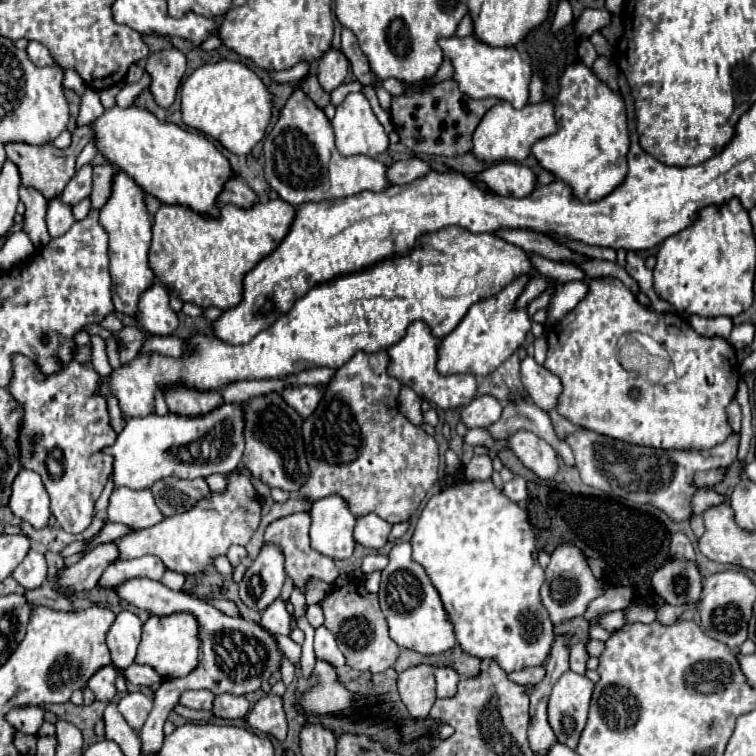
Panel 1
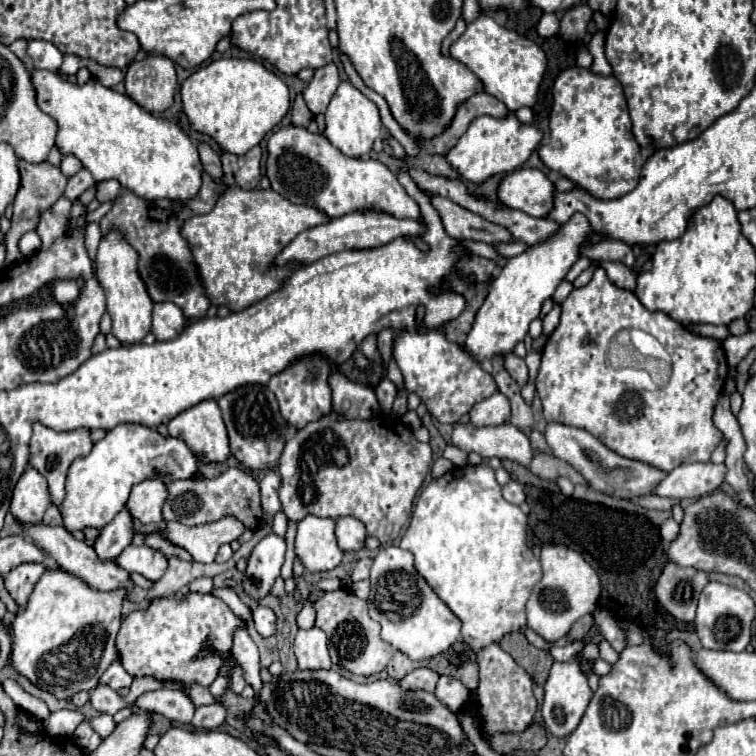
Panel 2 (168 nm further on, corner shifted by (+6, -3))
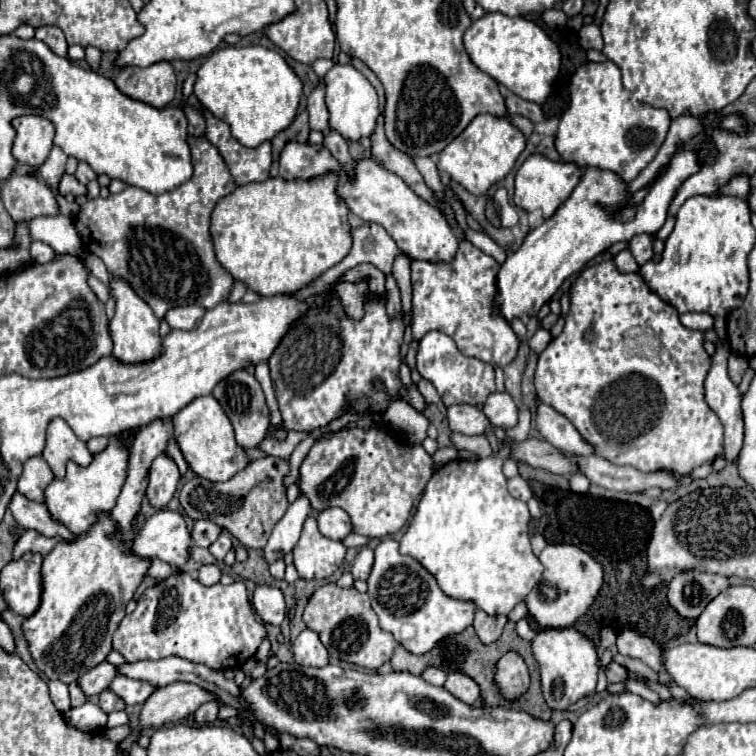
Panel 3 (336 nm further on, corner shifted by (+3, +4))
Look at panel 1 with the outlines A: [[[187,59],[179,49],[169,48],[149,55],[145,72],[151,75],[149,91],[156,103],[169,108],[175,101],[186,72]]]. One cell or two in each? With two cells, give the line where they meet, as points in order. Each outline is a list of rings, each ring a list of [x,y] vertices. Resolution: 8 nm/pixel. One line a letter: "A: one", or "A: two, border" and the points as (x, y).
A: one

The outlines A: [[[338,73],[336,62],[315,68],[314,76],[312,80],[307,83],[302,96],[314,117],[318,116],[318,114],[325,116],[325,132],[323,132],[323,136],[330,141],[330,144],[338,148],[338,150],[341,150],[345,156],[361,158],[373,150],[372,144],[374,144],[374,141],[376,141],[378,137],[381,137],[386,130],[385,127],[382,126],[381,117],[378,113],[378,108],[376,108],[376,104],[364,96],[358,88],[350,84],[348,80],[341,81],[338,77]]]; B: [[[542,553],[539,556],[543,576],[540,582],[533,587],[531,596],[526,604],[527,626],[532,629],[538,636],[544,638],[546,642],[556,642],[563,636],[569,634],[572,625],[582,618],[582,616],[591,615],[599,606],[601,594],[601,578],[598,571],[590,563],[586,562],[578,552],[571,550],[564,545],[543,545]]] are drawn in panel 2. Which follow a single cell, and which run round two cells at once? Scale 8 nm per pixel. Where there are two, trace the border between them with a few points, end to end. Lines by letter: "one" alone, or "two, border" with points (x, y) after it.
A: two, border (341, 81), (329, 99), (325, 111), (322, 113)
B: one

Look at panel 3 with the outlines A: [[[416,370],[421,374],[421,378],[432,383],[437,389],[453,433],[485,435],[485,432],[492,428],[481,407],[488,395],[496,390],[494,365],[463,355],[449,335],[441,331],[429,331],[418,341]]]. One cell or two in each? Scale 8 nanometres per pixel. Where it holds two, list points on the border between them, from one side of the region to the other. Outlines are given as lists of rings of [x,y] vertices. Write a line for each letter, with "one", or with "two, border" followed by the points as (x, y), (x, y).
A: two, border (480, 407), (475, 404), (453, 403), (444, 409)

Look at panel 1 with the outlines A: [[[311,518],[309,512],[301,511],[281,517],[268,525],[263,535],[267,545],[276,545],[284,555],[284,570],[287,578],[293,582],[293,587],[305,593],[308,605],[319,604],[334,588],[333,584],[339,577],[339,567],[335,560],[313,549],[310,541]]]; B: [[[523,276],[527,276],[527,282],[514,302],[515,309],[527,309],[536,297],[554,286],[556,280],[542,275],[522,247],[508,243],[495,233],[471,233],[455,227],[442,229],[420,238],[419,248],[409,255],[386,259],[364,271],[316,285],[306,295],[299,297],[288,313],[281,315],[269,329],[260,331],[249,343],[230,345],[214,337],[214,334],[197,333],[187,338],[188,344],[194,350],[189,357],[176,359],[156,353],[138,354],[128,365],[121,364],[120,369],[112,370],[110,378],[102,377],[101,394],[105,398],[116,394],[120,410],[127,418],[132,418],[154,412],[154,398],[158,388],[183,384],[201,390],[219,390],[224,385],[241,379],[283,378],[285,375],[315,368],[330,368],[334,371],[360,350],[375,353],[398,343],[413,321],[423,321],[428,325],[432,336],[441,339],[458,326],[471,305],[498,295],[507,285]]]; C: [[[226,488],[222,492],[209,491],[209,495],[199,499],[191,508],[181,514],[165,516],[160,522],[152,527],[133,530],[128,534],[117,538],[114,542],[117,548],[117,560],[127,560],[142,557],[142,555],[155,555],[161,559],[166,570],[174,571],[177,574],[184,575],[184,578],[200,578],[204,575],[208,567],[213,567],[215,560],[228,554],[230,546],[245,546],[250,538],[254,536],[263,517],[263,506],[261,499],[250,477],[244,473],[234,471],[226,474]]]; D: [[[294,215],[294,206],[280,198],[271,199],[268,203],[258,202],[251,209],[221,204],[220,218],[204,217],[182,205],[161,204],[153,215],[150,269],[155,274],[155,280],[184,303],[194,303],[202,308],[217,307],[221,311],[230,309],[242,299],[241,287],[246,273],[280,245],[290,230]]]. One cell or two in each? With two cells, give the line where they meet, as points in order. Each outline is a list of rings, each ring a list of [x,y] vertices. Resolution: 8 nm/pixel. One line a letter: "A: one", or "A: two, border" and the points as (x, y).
A: two, border (332, 584), (312, 578), (305, 585), (305, 594)
B: one
C: one
D: one

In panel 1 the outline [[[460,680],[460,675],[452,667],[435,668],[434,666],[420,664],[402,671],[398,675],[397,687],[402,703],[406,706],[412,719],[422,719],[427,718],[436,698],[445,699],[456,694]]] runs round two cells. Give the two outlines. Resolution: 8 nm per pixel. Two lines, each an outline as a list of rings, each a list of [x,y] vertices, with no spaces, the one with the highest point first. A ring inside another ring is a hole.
[[[425,664],[409,667],[398,675],[397,681],[398,693],[412,719],[427,718],[437,698],[435,667]]]
[[[452,667],[435,668],[436,696],[445,699],[456,694],[458,682],[461,677]]]

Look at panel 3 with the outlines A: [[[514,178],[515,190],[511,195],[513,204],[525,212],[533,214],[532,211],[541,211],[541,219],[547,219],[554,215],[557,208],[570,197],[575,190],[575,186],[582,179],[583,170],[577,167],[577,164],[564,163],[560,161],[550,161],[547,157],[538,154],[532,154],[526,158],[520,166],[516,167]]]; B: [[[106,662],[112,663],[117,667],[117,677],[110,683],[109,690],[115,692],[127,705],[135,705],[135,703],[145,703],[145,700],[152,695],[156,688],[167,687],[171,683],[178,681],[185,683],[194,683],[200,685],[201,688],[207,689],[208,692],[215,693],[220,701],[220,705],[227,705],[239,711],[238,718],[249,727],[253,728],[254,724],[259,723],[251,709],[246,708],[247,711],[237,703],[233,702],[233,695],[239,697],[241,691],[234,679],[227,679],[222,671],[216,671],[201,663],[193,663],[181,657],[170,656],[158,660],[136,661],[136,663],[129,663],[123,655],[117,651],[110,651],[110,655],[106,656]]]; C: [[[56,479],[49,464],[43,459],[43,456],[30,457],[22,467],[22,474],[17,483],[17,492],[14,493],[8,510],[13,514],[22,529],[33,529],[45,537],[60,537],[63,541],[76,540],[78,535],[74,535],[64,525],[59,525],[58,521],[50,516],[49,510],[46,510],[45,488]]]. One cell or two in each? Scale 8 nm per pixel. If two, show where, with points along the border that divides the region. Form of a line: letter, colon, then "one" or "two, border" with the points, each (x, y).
A: one
B: two, border (117, 674), (141, 678), (156, 687)
C: two, border (17, 492), (31, 500), (45, 504)

